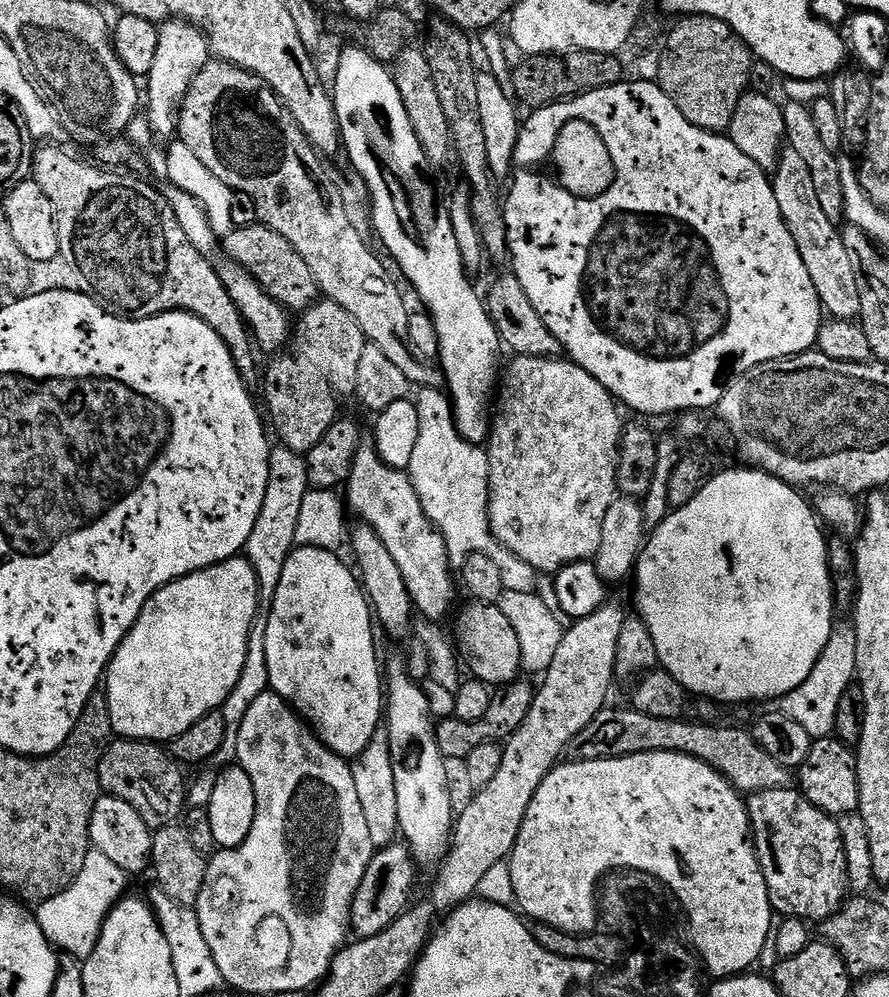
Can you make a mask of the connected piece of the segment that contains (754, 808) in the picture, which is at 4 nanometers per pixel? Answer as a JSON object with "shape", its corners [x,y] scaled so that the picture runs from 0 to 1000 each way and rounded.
{"shape":[[[891,788],[863,790],[845,795],[840,799],[839,809],[846,846],[850,860],[855,863],[855,872],[862,881],[864,900],[870,912],[874,916],[897,919],[898,922],[910,925],[930,923],[947,906],[951,898],[949,881],[955,878],[946,827],[933,815],[912,806],[903,794]]]}

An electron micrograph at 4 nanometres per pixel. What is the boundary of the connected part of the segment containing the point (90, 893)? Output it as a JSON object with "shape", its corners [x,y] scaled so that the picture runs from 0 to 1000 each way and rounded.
{"shape":[[[100,853],[97,865],[92,865],[92,873],[81,882],[81,886],[63,898],[55,899],[39,908],[38,918],[43,929],[47,929],[47,937],[57,945],[60,951],[69,956],[76,955],[72,957],[87,964],[98,963],[110,945],[117,922],[141,896],[139,883],[142,876],[128,869],[128,865],[119,861],[119,857]]]}

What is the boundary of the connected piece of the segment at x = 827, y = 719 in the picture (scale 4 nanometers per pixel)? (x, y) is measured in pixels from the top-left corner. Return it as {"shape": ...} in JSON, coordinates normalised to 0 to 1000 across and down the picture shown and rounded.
{"shape":[[[942,625],[936,631],[934,640],[929,644],[929,648],[925,652],[925,656],[920,660],[918,667],[901,687],[898,687],[891,694],[888,694],[881,703],[881,713],[886,715],[889,720],[893,720],[895,724],[902,724],[902,728],[907,728],[907,732],[916,740],[933,737],[939,731],[940,717],[943,716],[943,704],[952,696],[953,690],[957,685],[960,687],[963,676],[963,632],[957,625]]]}

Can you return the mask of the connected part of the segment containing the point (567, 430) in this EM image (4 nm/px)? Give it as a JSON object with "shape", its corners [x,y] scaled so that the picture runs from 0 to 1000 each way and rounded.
{"shape":[[[586,356],[579,360],[568,373],[566,370],[547,442],[549,519],[558,541],[585,562],[604,572],[625,572],[631,567],[665,559],[675,545],[675,528],[682,512],[695,499],[693,459],[699,410],[682,387],[642,360]]]}

